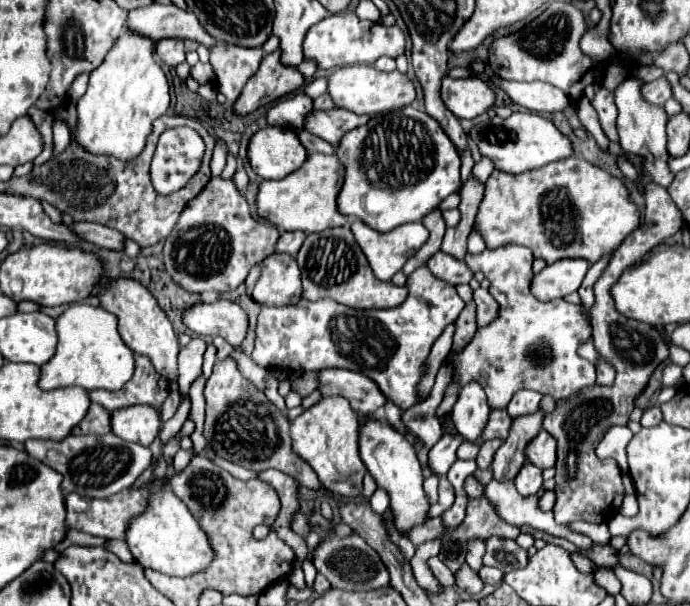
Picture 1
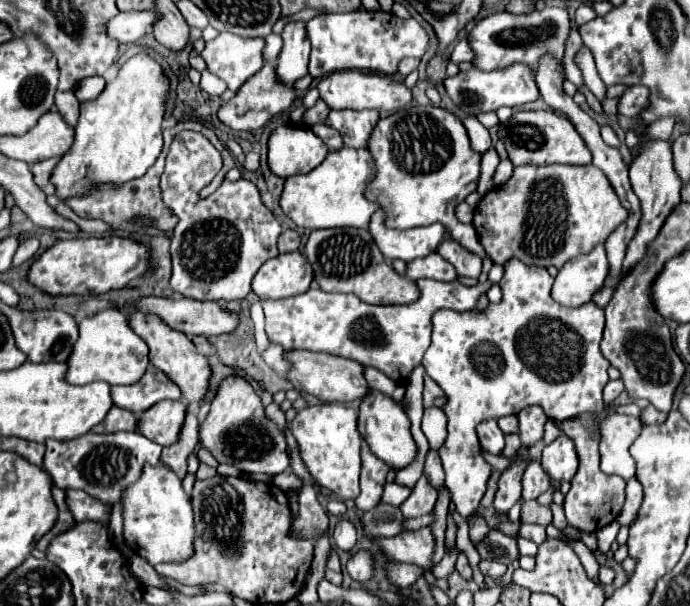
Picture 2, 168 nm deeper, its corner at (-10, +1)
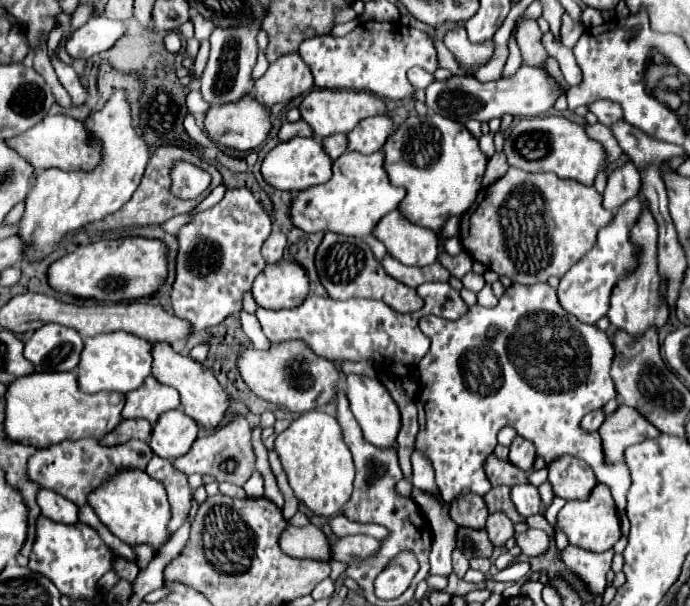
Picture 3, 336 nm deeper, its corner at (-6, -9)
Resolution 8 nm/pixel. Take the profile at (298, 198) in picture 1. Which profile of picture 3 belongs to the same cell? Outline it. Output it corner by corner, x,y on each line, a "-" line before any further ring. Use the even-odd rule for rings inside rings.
346,152
332,166
332,178
326,184
312,186
308,190
300,190
292,196
290,204
290,220
298,230
312,232
336,232
344,236
370,236
374,226
382,216
396,210
404,200
406,190
390,184
388,174
384,170
384,154
360,154

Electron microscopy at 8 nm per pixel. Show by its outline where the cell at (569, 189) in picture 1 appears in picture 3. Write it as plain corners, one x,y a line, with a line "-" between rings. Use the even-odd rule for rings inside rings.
510,168
496,184
480,190
472,208
462,214
460,240
466,252
488,270
508,276
518,284
536,284
546,282
550,276
564,276
584,254
588,254
588,250
592,250
598,230
610,224
612,218
614,212
604,208
602,194
594,186
584,186
576,180
562,180
552,172
530,174

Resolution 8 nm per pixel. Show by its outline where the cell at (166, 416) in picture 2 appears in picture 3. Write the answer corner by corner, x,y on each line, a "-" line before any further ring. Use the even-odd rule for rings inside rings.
182,410
164,412
152,426
152,436
148,440
154,454
166,460
184,456
198,436
198,424
188,418

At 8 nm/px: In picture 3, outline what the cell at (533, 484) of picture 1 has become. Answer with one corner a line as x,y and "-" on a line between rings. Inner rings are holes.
516,484
516,488
512,488
512,502
524,518
538,514
542,504
538,496
538,488
532,484

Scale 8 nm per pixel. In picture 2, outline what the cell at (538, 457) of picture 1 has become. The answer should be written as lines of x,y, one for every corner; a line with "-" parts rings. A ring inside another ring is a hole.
560,434
552,444
548,444
542,452
542,468
550,476
550,480
562,482
572,480
578,470
578,454
574,448
574,442

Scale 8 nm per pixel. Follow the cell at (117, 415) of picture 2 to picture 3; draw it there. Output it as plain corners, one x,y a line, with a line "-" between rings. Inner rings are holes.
120,420
120,424
108,432
108,436
104,436
100,440
100,444
104,446
116,446
116,444
124,444
132,438
138,438
138,440
148,440
150,438
150,430
152,426
148,424
148,420

